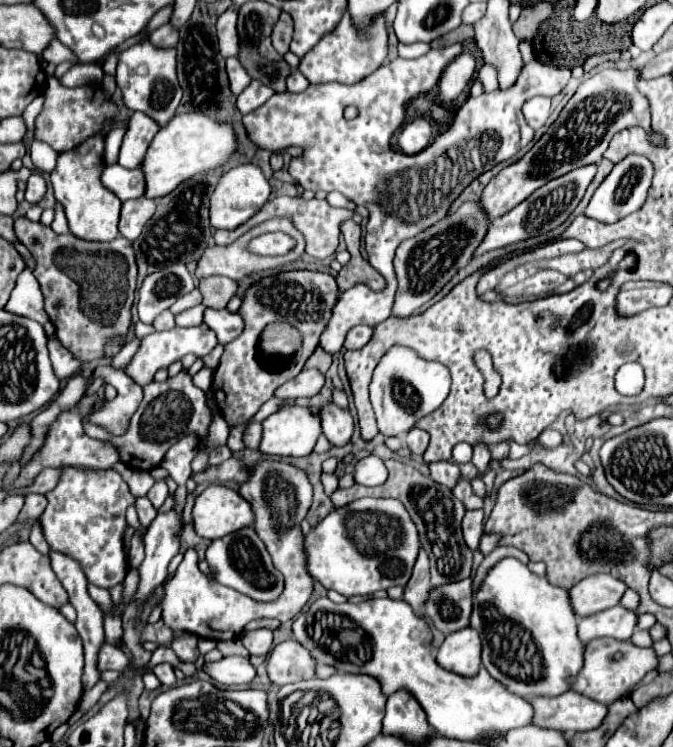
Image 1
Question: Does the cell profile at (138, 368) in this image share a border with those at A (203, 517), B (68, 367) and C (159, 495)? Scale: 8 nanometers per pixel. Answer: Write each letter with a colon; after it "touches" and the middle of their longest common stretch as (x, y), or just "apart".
A: apart
B: apart
C: apart

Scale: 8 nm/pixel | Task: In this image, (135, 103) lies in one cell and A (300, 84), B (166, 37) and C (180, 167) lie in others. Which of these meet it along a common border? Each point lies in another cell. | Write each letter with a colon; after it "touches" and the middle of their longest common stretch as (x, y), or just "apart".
A: apart
B: touches (160, 48)
C: touches (168, 121)

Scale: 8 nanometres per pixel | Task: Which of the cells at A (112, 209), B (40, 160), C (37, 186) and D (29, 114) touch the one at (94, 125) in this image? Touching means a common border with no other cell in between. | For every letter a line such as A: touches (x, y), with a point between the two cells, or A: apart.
A: touches (81, 142)
B: touches (47, 144)
C: apart
D: touches (39, 112)

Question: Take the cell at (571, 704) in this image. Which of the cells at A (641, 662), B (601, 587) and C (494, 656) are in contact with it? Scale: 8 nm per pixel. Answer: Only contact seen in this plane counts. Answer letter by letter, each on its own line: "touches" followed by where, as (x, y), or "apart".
A: touches (589, 697)
B: apart
C: touches (549, 696)

